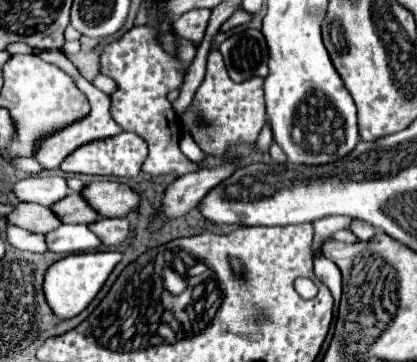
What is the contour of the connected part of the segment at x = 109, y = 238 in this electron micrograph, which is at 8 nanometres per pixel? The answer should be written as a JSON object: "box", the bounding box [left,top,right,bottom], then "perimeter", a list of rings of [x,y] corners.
{"box":[89,219,129,245],"perimeter":[[[99,219],[89,229],[101,239],[103,245],[119,245],[129,237],[127,219]]]}

